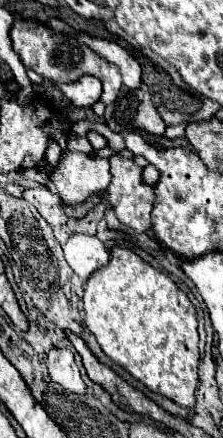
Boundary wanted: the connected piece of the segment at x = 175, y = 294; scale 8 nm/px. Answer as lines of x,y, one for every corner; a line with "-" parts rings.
125,247
111,249
111,261
99,273
93,273
87,281
85,295
85,325
95,335
103,353
125,371
141,381
149,391
165,395
181,407
195,407
197,389
197,369
199,369
199,333
195,307
189,297
161,271
153,269
149,263
139,259
133,251

